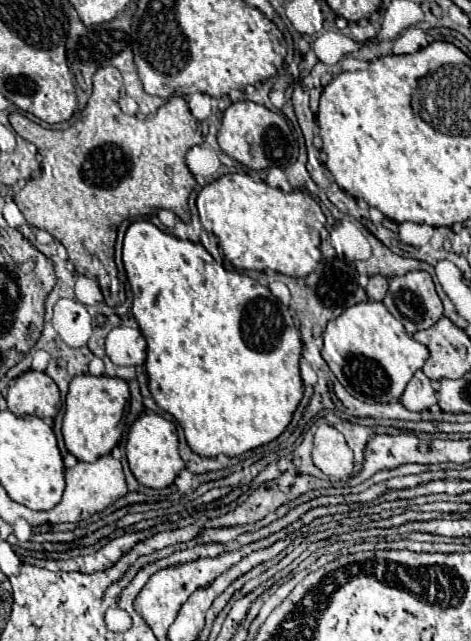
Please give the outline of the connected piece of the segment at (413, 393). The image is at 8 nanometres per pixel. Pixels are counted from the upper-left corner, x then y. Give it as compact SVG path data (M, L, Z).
M417 371L413 375L413 379L407 383L407 387L401 395L401 403L409 411L423 411L423 409L429 409L431 405L435 405L437 391L433 387L433 381L423 371Z

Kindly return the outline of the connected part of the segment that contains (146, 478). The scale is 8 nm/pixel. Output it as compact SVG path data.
M143 413L131 425L125 453L127 453L131 473L145 487L153 487L153 489L169 487L175 481L177 473L185 469L185 461L181 461L179 457L179 439L177 439L175 425L155 413Z

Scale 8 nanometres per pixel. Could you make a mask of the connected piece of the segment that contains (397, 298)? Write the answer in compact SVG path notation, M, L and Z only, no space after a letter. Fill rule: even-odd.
M411 271L407 275L393 277L389 283L389 291L383 299L383 305L395 319L399 319L403 323L403 327L409 335L413 335L419 329L429 329L443 317L443 303L439 299L435 283L427 271Z

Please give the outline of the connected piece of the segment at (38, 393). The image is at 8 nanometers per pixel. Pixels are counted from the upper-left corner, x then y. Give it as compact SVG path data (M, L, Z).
M25 371L7 395L9 411L15 415L37 415L41 419L55 417L61 409L61 393L55 381L41 371Z

